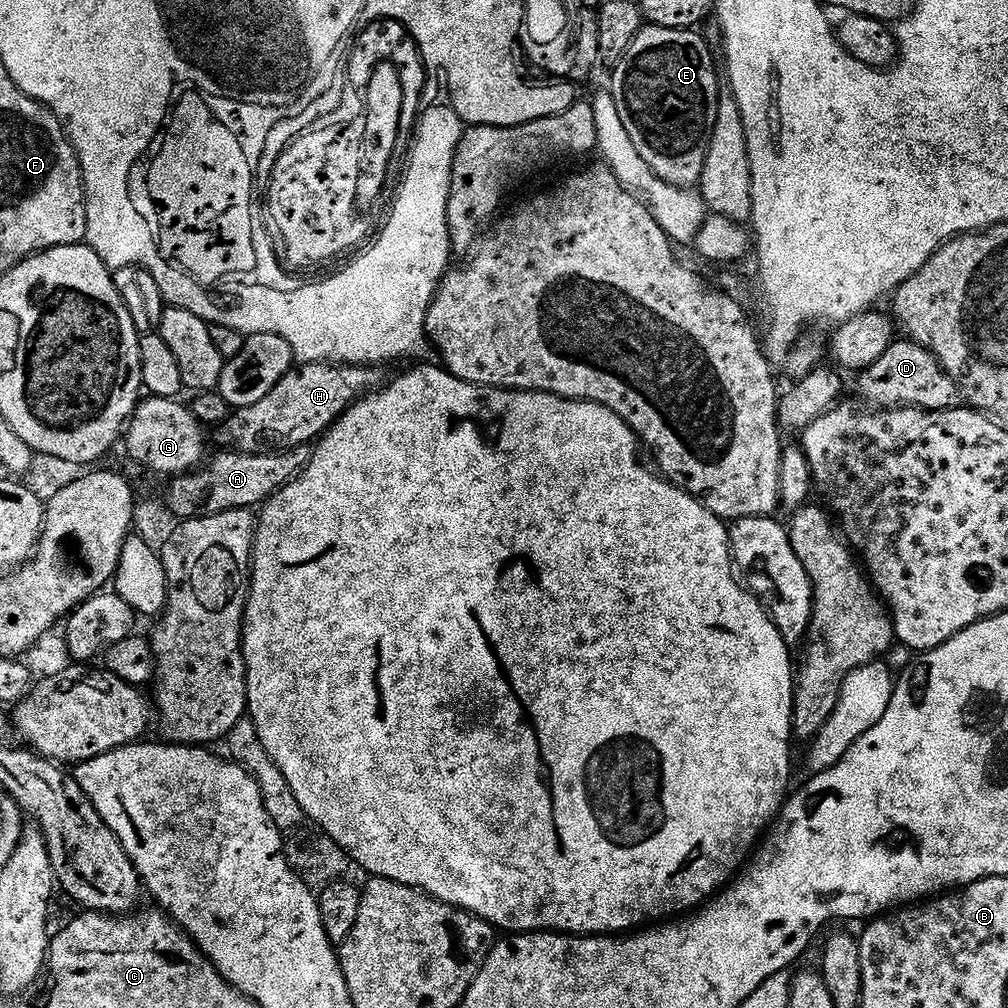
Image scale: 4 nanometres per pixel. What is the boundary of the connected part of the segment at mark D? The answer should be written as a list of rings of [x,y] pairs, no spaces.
[[[902,338],[893,341],[880,357],[880,402],[893,402],[895,407],[940,411],[955,407],[959,400],[959,385],[925,345]]]

